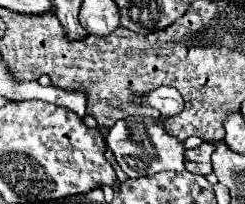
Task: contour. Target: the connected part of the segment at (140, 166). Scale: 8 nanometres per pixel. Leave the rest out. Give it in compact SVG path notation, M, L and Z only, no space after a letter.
M131 116L127 120L117 120L115 126L107 134L107 146L113 150L117 164L129 178L137 176L153 176L161 170L185 170L183 166L183 152L185 146L181 140L169 136L159 120L143 118L143 116Z

